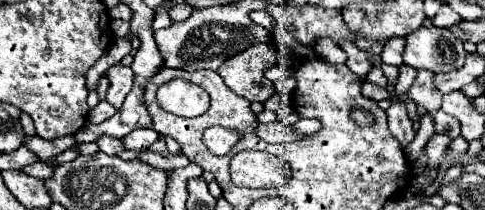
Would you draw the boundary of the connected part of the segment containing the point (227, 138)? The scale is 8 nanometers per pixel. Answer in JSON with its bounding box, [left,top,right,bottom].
[203,127,239,155]

